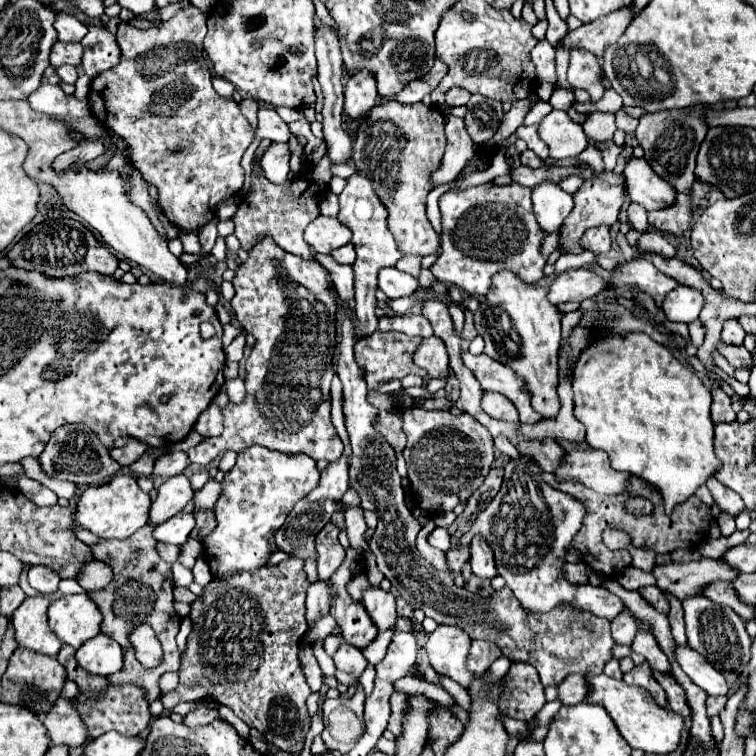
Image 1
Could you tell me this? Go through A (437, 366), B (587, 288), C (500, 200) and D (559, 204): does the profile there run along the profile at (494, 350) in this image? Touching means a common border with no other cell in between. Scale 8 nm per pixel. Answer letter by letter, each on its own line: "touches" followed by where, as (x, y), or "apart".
A: apart
B: touches (548, 296)
C: touches (514, 273)
D: apart

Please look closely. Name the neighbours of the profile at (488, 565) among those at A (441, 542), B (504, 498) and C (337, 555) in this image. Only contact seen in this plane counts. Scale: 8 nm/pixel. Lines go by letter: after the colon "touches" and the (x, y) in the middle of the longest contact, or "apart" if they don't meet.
A: apart
B: touches (492, 551)
C: apart

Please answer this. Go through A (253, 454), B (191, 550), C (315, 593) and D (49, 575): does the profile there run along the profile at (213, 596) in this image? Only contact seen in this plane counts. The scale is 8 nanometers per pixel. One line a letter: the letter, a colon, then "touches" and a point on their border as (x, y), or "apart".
A: touches (240, 570)
B: apart
C: touches (305, 606)
D: apart

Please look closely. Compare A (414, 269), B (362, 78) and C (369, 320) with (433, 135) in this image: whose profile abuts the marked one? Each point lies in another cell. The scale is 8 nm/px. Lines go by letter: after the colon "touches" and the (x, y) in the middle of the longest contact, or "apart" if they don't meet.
A: touches (413, 255)
B: touches (370, 110)
C: touches (386, 209)

